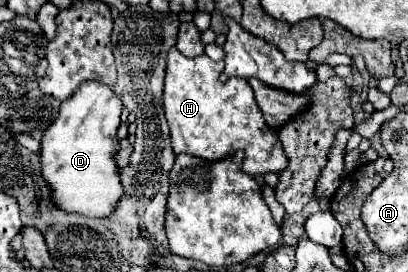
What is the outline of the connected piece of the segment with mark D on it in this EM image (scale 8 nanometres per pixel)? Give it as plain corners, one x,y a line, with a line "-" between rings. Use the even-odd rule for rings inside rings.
82,83
78,91
60,105
60,113
44,131
40,145
40,173
52,191
56,209
84,217
112,217
124,191
114,159
120,151
116,135
120,111
120,97
104,83

